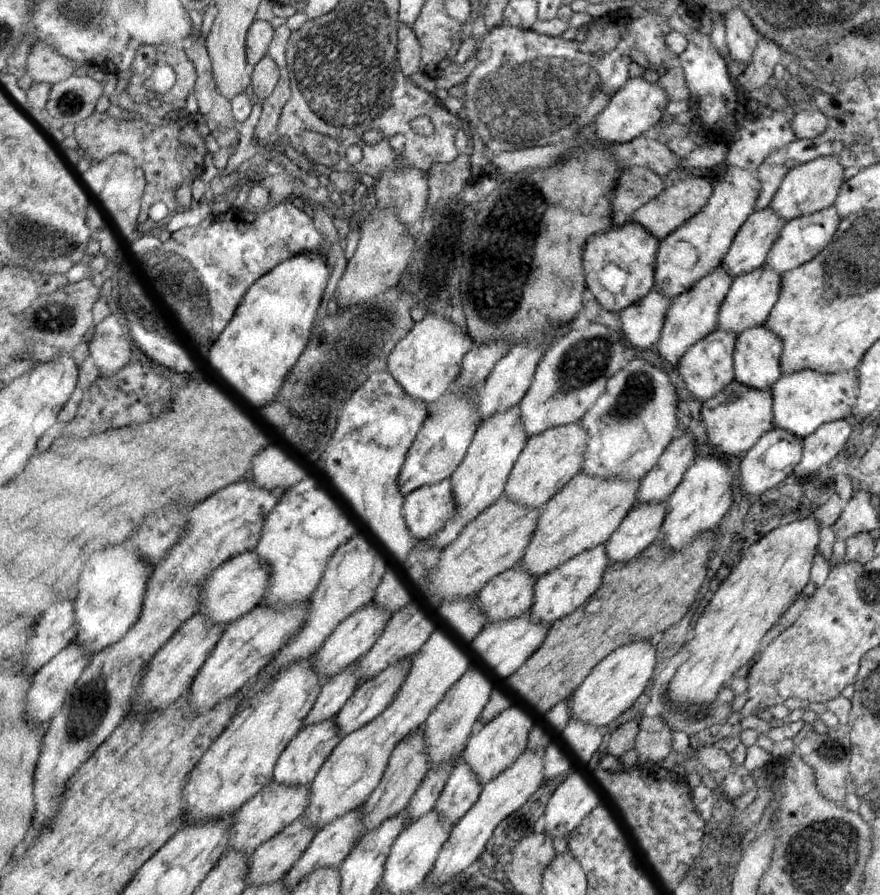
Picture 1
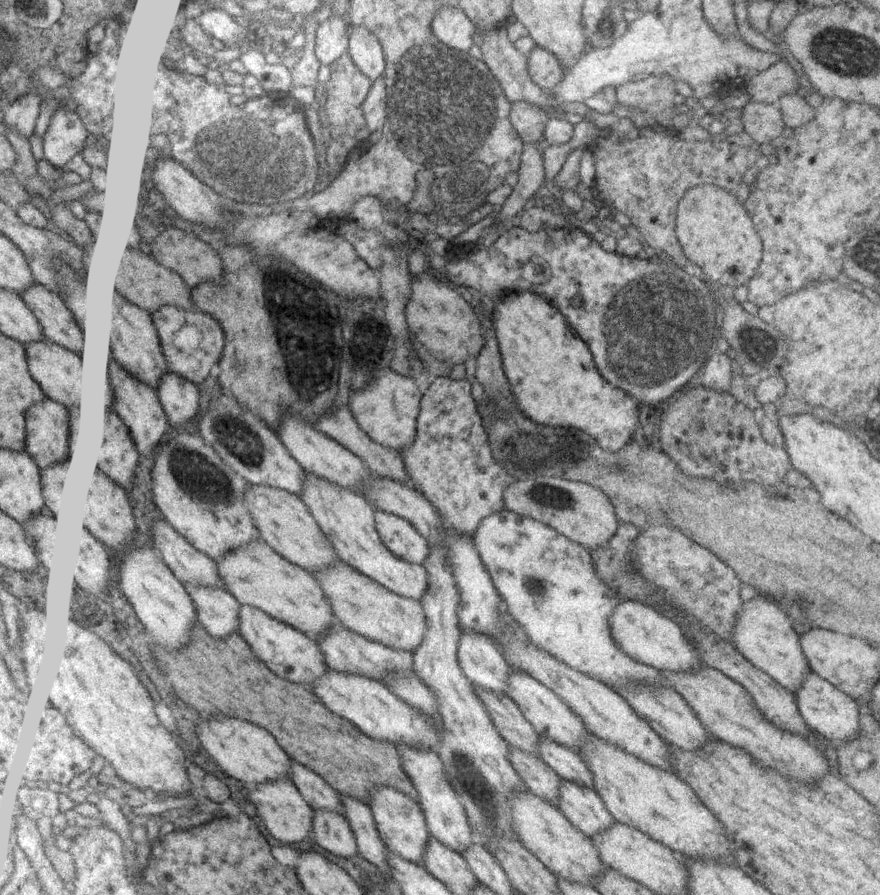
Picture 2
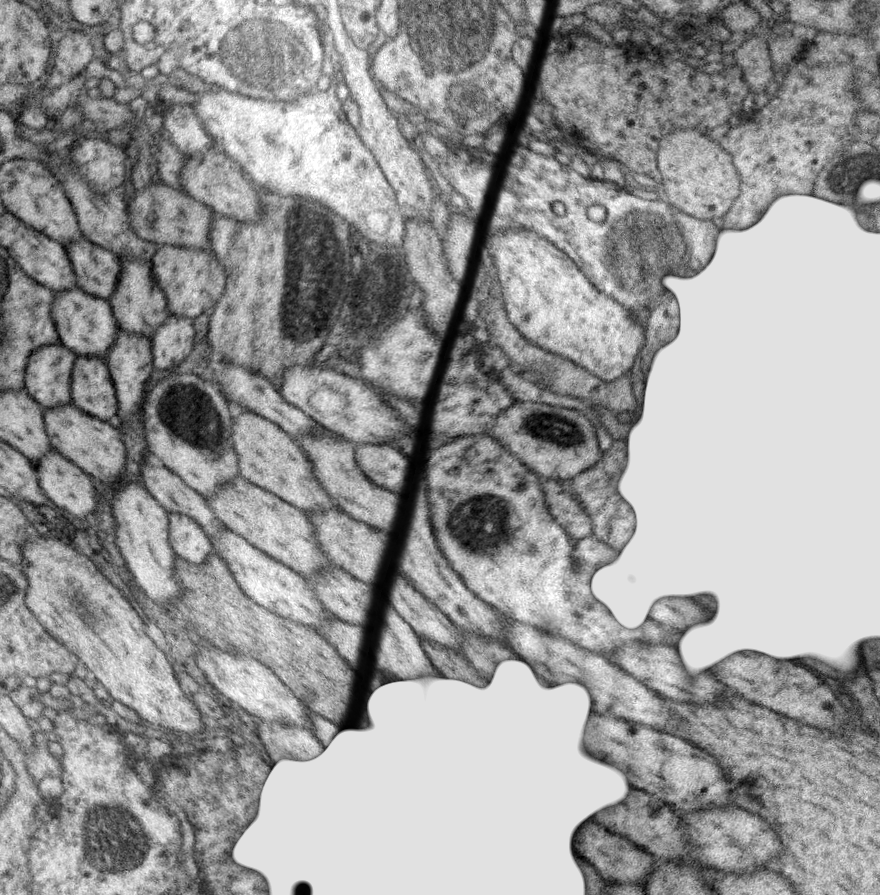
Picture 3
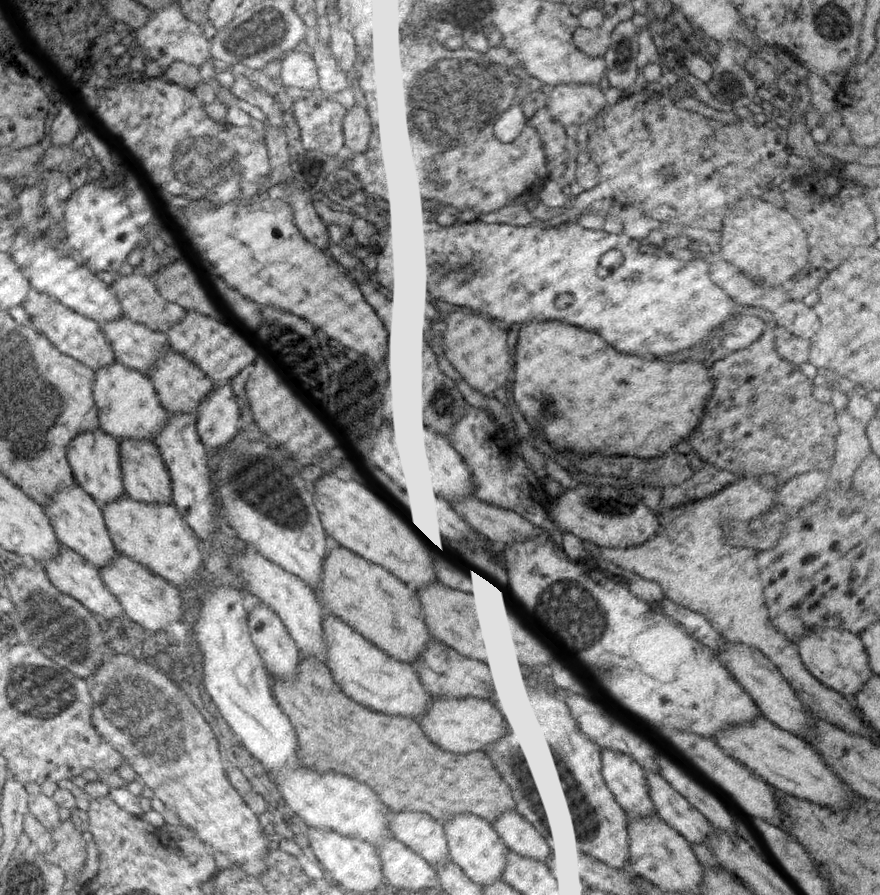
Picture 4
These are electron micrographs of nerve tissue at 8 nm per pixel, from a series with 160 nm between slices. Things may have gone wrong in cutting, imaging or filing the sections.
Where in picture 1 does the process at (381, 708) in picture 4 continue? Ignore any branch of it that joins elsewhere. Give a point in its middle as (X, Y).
(560, 592)

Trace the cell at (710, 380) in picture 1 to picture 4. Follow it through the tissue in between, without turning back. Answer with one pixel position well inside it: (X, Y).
(146, 479)

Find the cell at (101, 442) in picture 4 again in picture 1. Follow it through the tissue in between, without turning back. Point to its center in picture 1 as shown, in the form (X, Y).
(756, 352)

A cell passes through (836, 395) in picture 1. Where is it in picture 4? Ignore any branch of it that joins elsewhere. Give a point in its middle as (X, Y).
(79, 521)

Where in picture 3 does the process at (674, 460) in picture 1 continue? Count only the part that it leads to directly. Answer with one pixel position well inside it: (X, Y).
(164, 486)

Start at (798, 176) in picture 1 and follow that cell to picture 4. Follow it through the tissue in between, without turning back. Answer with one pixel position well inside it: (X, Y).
(52, 272)

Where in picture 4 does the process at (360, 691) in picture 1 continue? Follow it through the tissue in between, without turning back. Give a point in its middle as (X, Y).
(627, 781)

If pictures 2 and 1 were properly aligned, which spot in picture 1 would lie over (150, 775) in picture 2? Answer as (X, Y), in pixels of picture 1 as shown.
(687, 715)

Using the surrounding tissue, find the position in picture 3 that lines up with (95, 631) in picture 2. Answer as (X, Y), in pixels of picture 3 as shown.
(65, 533)

